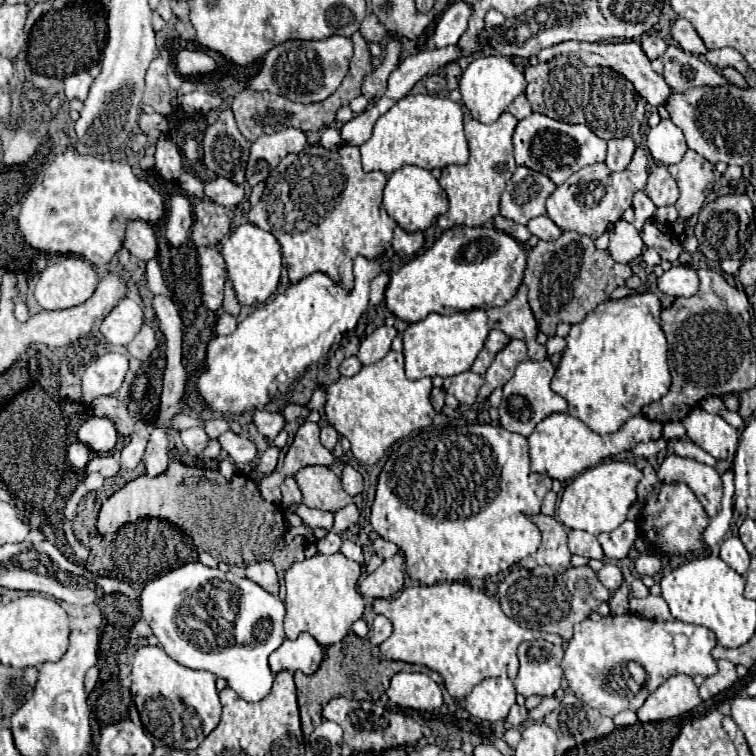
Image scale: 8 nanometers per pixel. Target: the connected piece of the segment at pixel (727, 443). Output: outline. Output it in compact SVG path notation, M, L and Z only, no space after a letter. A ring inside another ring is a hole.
M699 406L689 412L689 416L683 420L683 426L687 430L687 436L715 460L727 460L737 450L739 432L721 416L709 414Z

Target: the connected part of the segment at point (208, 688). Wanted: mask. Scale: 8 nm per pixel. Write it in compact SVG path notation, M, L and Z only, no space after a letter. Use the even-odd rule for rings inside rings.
M143 646L135 652L133 664L131 664L131 696L137 706L141 722L155 738L163 740L171 748L179 750L193 750L199 746L199 742L219 724L221 718L221 702L215 688L215 676L205 670L191 670L175 662L165 654L159 646ZM179 696L181 702L195 710L195 714L201 720L201 730L193 730L191 736L183 736L183 704L173 698Z

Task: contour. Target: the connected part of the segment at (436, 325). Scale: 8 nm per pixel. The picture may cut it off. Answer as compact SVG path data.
M469 310L469 312L455 312L451 316L441 316L441 314L429 314L423 322L415 322L409 324L407 330L403 332L403 354L405 354L405 374L411 380L417 378L433 378L433 376L455 376L461 372L467 372L473 364L473 360L477 358L477 354L483 348L483 342L489 334L489 326L487 326L487 314L485 310Z

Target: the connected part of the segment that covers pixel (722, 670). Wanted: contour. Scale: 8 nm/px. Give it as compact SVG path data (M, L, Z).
M717 660L717 664L719 664L719 672L713 676L707 676L699 687L699 695L703 701L714 698L719 692L731 688L739 680L733 662Z

